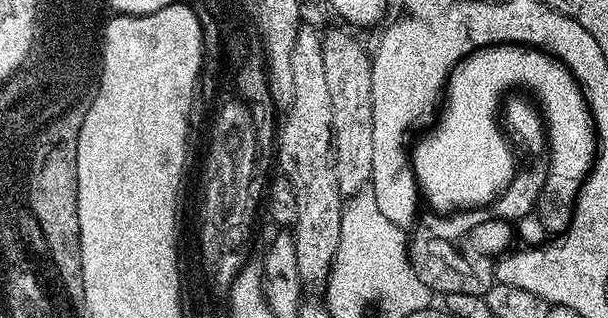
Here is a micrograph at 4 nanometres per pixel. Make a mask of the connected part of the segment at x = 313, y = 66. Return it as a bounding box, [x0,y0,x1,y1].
[276,22,346,284]

